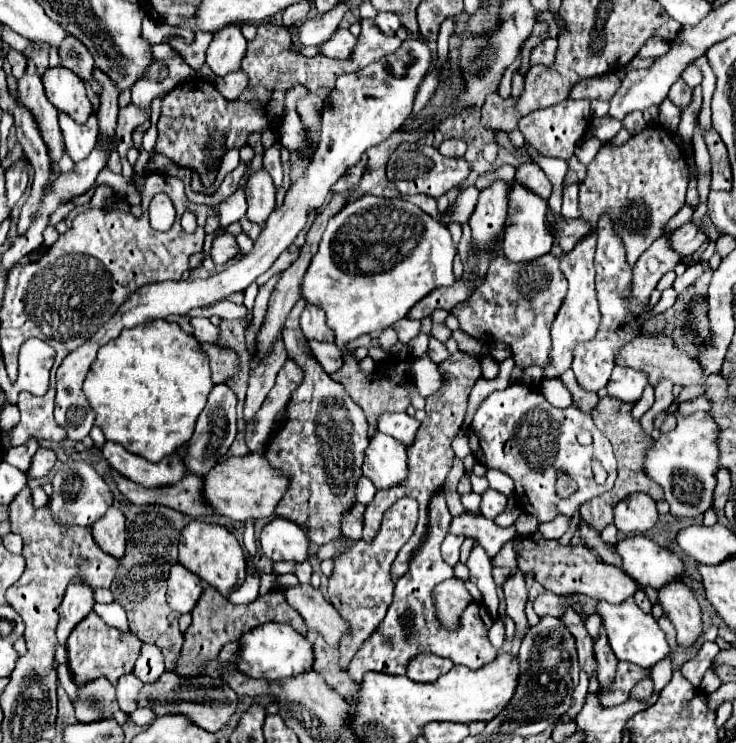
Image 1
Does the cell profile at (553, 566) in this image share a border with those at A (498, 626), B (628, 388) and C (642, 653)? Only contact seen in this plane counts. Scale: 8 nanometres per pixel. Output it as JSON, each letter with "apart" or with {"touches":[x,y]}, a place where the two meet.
{"A":"apart","B":"apart","C":{"touches":[615,603]}}

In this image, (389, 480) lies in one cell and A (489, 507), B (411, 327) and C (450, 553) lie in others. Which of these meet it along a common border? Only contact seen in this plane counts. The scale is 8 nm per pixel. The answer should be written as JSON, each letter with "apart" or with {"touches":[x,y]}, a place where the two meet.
{"A":"apart","B":"apart","C":"apart"}

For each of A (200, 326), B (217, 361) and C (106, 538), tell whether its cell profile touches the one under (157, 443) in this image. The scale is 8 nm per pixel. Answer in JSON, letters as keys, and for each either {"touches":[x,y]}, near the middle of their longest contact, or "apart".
{"A":{"touches":[197,339]},"B":{"touches":[209,363]},"C":"apart"}

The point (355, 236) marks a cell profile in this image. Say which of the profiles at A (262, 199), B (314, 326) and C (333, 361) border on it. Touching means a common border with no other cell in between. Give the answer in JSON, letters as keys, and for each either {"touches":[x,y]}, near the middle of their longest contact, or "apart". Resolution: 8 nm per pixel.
{"A":"apart","B":{"touches":[324,317]},"C":{"touches":[337,347]}}

